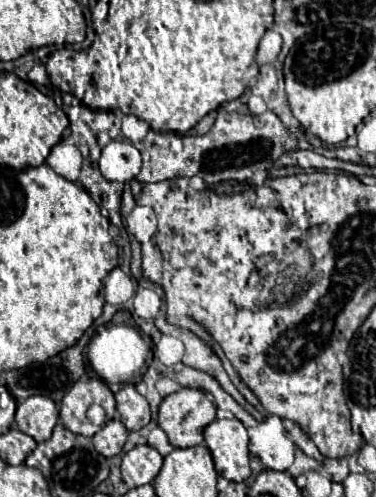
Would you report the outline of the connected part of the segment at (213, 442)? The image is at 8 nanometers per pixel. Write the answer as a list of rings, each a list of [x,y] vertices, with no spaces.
[[[216,419],[204,429],[204,443],[210,455],[216,455],[216,471],[228,481],[246,481],[250,477],[248,433],[238,419]]]

